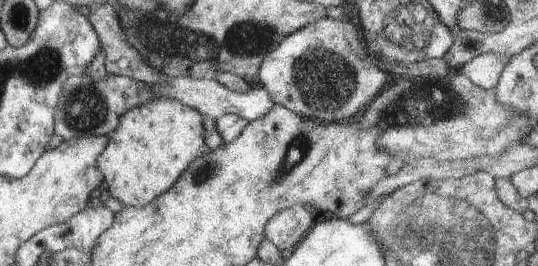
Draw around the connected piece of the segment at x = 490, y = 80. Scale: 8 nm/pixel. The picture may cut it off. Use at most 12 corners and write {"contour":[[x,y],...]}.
{"contour":[[481,54],[461,66],[480,89],[496,88],[508,58]]}

